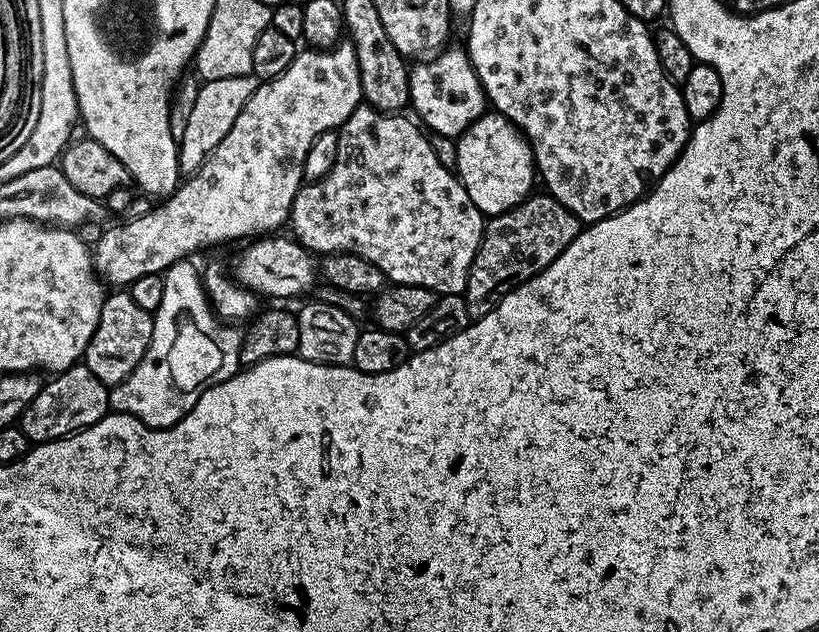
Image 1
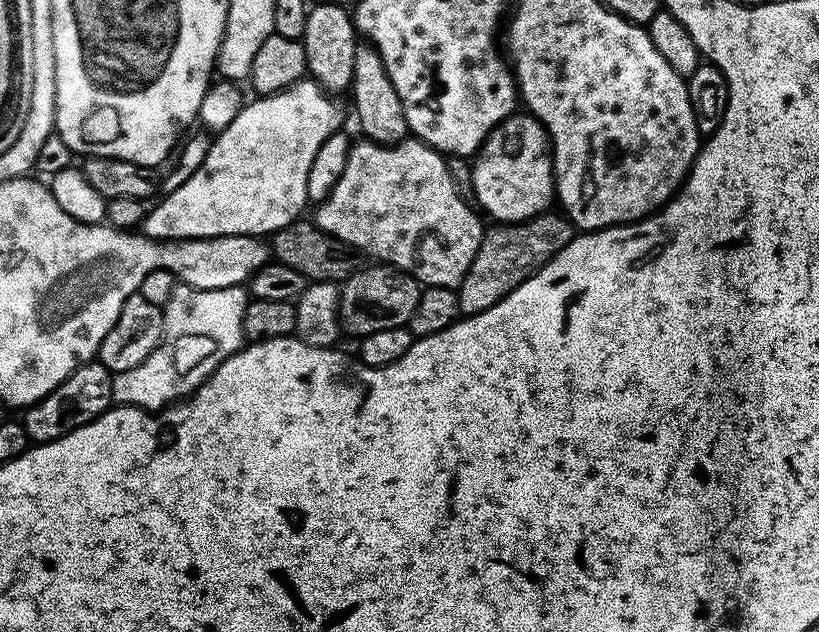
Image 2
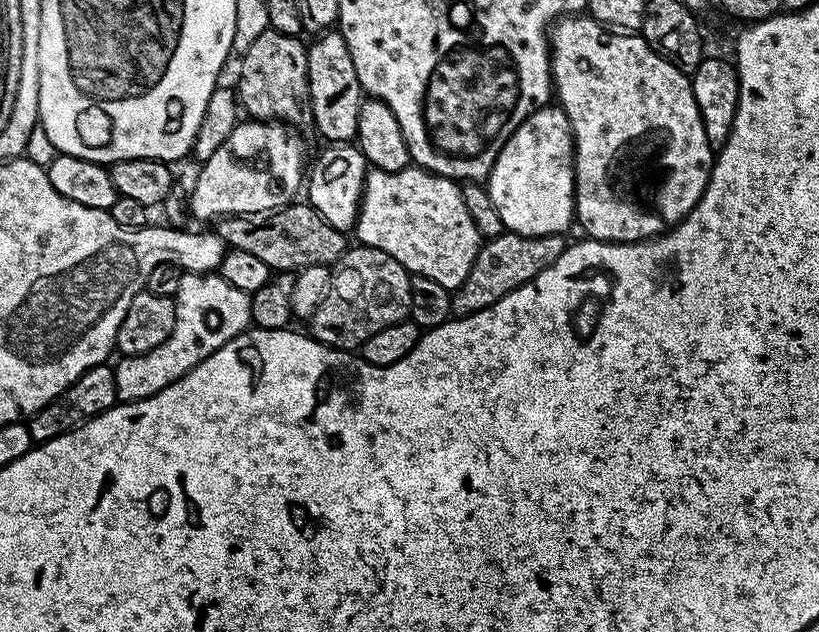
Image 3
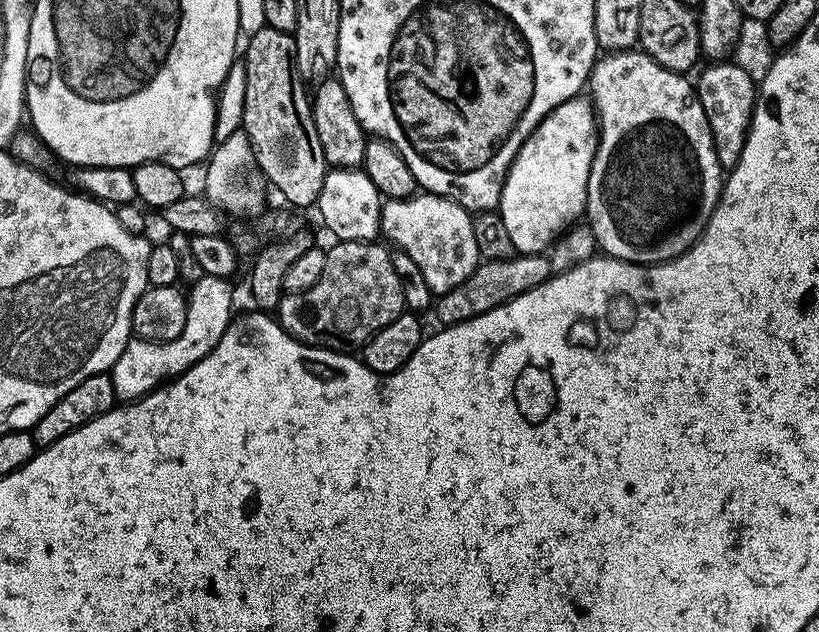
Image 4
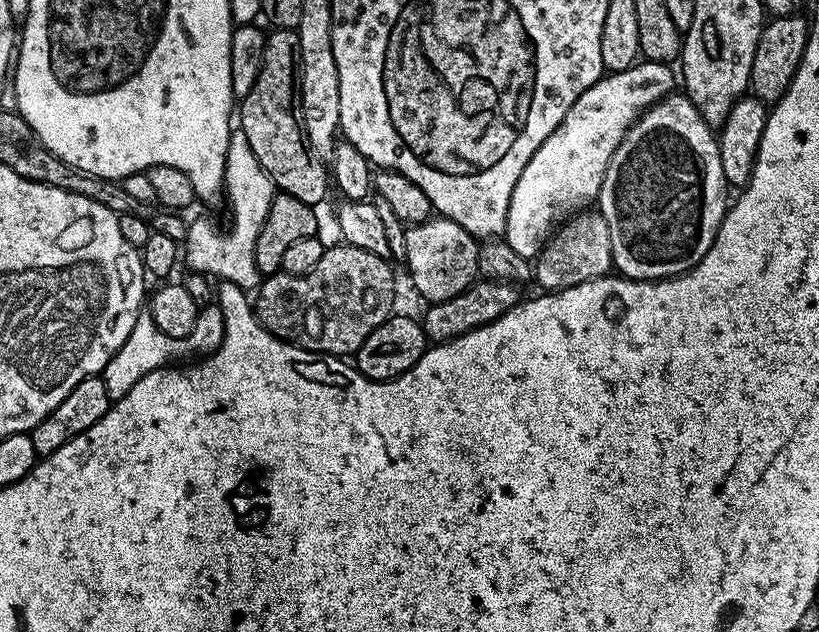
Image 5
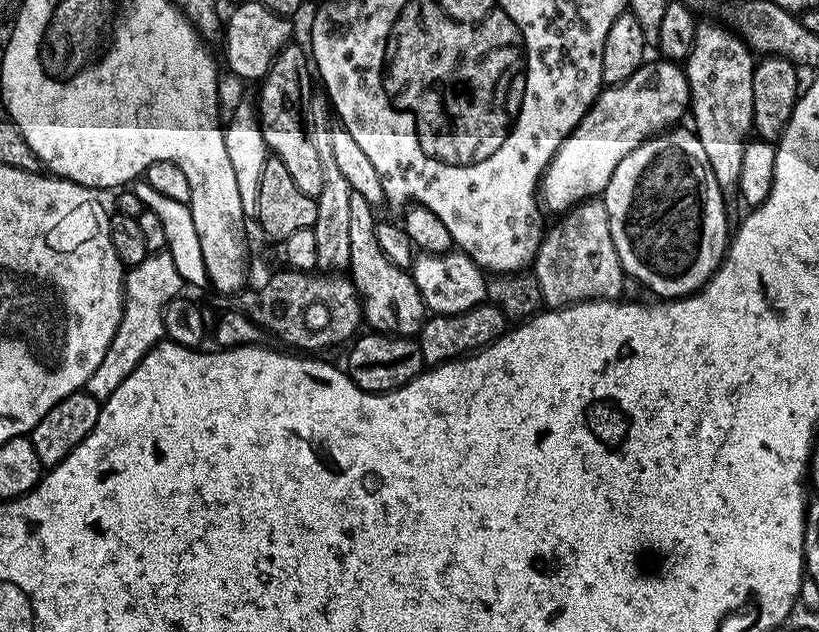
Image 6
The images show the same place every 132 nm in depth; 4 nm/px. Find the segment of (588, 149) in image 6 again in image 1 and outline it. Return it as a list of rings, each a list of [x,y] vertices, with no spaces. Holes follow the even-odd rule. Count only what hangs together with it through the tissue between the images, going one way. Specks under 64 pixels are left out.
[[[488,110],[479,116],[456,140],[456,153],[458,162],[455,173],[460,177],[466,194],[470,194],[474,206],[478,206],[478,210],[484,213],[485,217],[491,218],[518,206],[523,200],[528,199],[533,191],[532,179],[535,181],[538,173],[532,159],[532,148],[524,139],[524,133],[515,124],[510,123],[501,112]]]

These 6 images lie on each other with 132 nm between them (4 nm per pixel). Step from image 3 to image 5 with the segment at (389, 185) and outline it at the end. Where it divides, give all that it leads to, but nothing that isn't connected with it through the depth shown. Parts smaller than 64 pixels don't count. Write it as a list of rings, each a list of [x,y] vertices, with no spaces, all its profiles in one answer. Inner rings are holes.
[[[433,218],[425,224],[413,224],[405,231],[404,237],[404,260],[408,264],[409,274],[412,275],[412,284],[424,302],[437,304],[446,298],[454,298],[477,279],[477,237],[462,230],[462,226],[458,226],[453,220]]]

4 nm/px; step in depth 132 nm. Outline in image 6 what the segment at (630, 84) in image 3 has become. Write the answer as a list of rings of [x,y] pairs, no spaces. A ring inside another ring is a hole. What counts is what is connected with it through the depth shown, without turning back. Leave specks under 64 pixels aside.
[[[673,126],[630,150],[618,162],[618,170],[614,170],[602,199],[610,218],[610,238],[614,238],[614,250],[618,250],[625,273],[647,291],[649,288],[656,295],[653,297],[690,296],[700,291],[720,267],[730,243],[728,212],[724,209],[726,194],[718,186],[706,149],[691,127]]]

